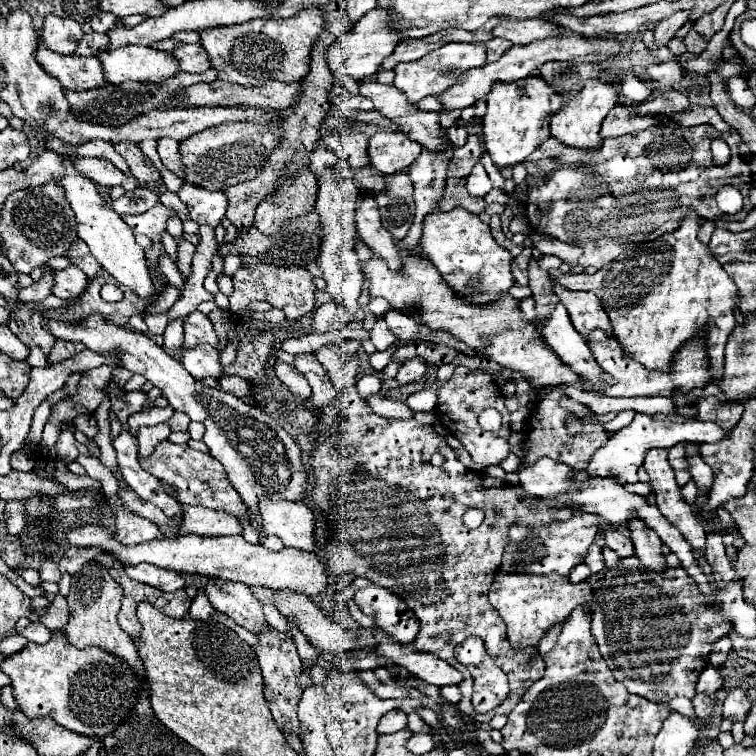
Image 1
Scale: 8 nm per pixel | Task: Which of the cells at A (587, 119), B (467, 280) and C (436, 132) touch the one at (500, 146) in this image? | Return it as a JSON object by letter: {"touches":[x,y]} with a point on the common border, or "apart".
{"A":{"touches":[551,119]},"B":"apart","C":"apart"}

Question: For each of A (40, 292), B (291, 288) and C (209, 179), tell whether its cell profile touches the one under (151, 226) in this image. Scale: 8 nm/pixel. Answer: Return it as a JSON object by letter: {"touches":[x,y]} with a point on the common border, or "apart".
{"A":"apart","B":"apart","C":"apart"}

